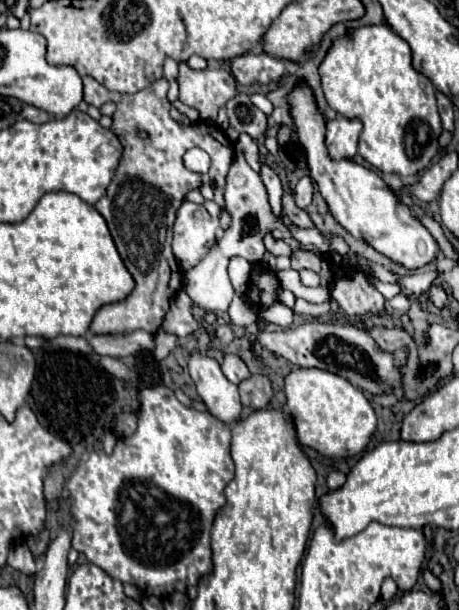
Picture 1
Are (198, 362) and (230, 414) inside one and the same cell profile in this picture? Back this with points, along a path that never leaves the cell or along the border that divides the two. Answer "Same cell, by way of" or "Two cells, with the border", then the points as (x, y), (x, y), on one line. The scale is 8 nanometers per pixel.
Same cell, by way of (230, 411)

